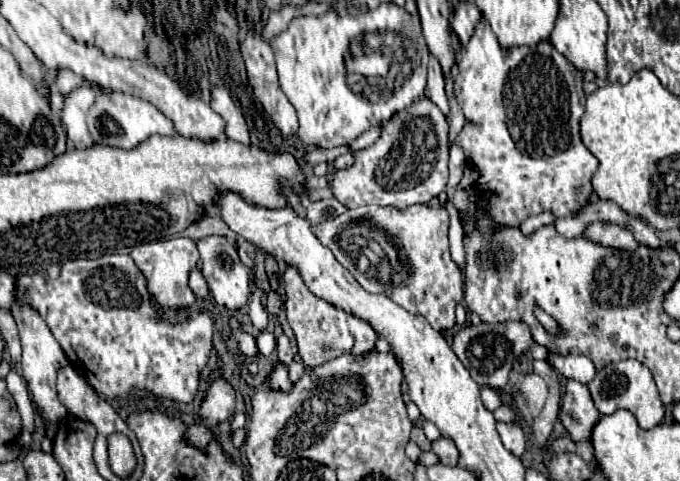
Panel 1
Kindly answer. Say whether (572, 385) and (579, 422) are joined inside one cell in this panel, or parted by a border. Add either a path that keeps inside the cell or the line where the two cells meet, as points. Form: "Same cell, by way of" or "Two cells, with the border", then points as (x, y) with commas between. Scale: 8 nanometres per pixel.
Same cell, by way of (581, 405)

